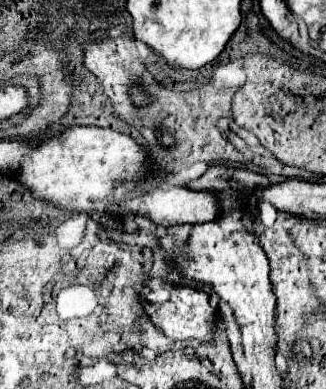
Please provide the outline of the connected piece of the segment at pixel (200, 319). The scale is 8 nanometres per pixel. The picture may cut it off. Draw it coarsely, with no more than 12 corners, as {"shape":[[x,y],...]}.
{"shape":[[153,277],[141,295],[171,339],[211,339],[207,293]]}

